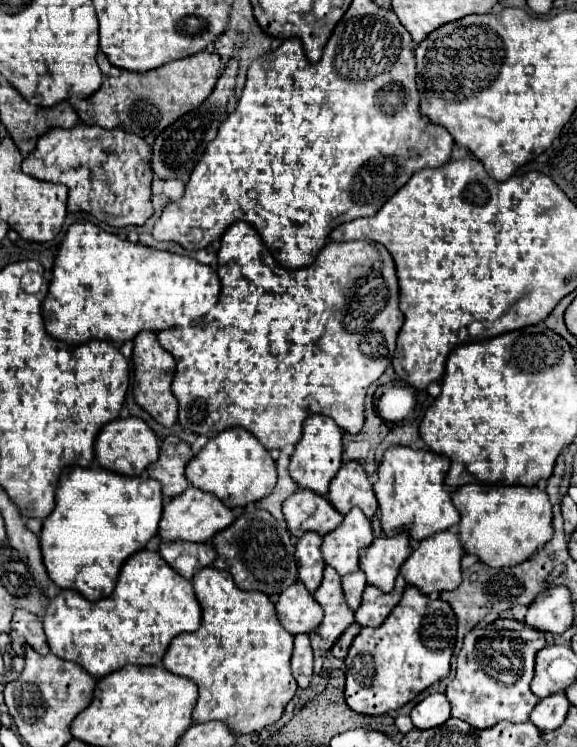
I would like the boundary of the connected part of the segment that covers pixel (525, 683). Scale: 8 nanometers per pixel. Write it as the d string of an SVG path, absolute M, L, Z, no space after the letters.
M498 618L486 626L472 628L458 654L456 676L446 688L452 716L484 730L500 720L526 722L538 698L530 690L536 652L546 646L546 634L520 622Z

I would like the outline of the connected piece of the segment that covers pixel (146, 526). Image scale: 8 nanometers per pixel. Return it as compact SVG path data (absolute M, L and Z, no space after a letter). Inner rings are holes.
M68 466L62 470L60 474L60 482L58 482L58 490L56 490L56 508L54 512L44 520L42 526L42 534L40 534L40 548L42 548L42 560L44 566L48 570L48 576L60 586L60 588L70 588L70 590L78 590L82 596L86 596L88 600L100 600L102 596L110 596L110 592L114 590L116 578L118 578L118 570L124 564L124 560L128 556L132 556L134 552L140 552L146 548L148 540L154 538L158 534L158 524L160 524L160 516L162 516L162 484L154 478L148 476L122 476L116 472L110 472L102 466L90 466L90 468L82 468L82 466Z

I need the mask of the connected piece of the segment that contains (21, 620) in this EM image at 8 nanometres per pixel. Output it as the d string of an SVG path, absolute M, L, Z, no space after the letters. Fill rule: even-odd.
M16 610L12 616L12 648L16 654L24 654L24 646L30 644L36 652L48 654L48 642L42 630L42 620L26 610Z

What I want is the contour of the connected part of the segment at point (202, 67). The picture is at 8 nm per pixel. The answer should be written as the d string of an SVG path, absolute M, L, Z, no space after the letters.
M202 50L190 58L166 64L164 68L150 72L130 72L118 66L112 66L108 58L98 52L98 66L104 74L102 86L86 100L88 114L80 116L84 124L96 124L102 128L120 128L136 136L158 136L166 126L178 120L182 114L196 110L212 92L220 76L220 58L214 52Z

